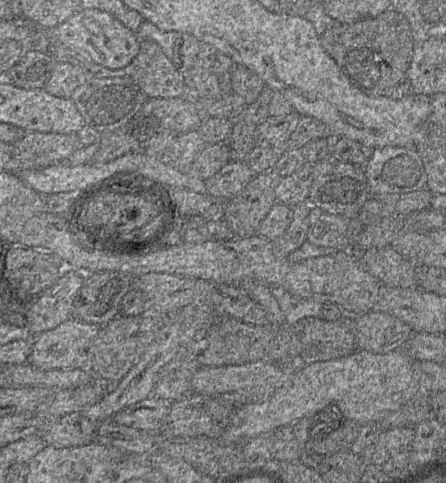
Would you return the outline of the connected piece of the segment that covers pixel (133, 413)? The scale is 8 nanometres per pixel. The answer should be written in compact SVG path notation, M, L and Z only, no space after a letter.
M156 396L145 399L115 413L111 420L123 426L149 432L162 431L170 412L170 403Z

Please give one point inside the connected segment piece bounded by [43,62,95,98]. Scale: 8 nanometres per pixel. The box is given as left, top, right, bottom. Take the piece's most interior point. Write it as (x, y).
(65, 78)

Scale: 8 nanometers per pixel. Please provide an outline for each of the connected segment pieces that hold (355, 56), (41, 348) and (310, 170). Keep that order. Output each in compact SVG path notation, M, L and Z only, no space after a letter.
M389 8L374 18L365 18L352 23L336 23L320 35L326 52L336 61L342 73L352 85L369 96L387 96L399 81L406 77L413 56L413 38L407 18Z
M70 318L52 330L32 335L27 363L43 370L87 367L88 349L100 328Z
M306 162L299 170L282 177L275 189L276 202L292 209L299 204L308 202L314 178L314 164Z

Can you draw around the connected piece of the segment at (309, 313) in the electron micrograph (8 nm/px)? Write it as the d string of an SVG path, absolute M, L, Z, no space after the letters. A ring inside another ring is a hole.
M271 287L271 291L277 300L284 315L286 325L294 325L307 317L320 317L323 303L296 297L282 287Z

